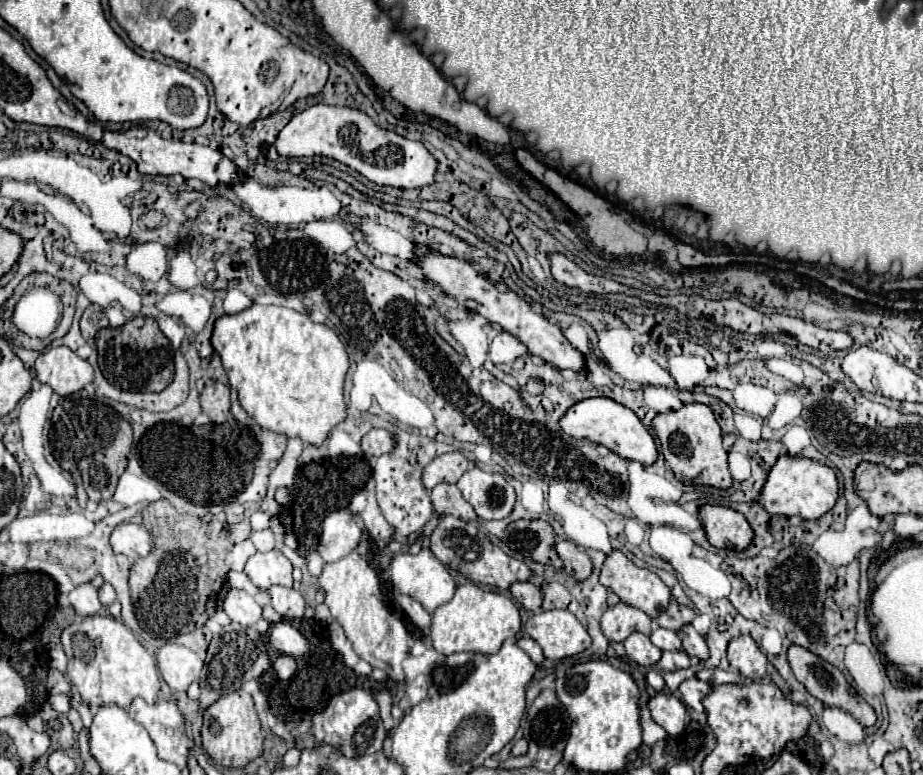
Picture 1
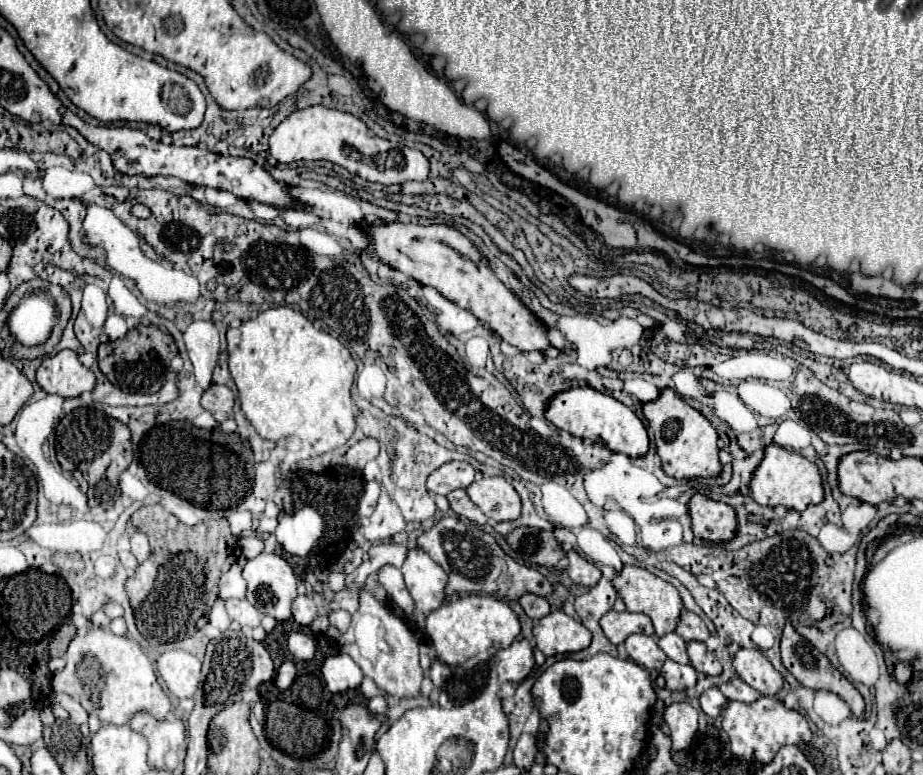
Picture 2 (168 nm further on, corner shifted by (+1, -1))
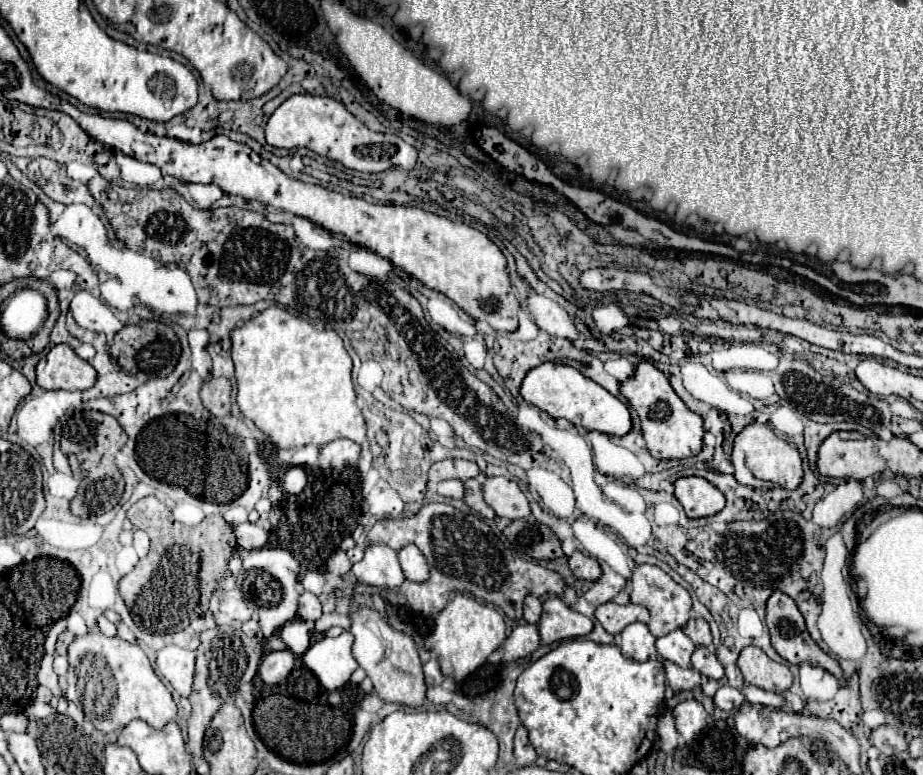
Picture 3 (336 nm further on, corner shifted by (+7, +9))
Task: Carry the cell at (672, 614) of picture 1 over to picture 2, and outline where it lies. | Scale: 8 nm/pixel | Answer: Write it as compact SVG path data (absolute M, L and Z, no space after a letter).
M681 611L681 619L677 621L675 633L681 635L685 641L705 641L709 637L707 625L691 611Z

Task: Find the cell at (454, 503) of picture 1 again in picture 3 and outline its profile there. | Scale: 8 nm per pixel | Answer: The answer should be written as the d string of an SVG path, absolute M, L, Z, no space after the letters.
M477 479L465 481L465 503L485 519L495 517L495 511L483 499L483 485Z

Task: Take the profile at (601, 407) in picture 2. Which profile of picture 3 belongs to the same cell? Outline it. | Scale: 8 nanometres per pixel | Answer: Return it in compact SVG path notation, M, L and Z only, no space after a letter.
M541 363L529 369L519 393L527 403L533 403L541 411L549 413L553 419L563 417L575 427L585 427L589 431L595 429L607 435L625 435L631 431L631 415L627 405L571 365Z

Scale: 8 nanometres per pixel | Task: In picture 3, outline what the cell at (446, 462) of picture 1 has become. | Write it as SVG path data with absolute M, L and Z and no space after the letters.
M445 459L439 463L433 463L429 469L429 481L439 483L445 479L471 479L477 477L481 471L477 467L477 463L473 461L465 461L465 459Z

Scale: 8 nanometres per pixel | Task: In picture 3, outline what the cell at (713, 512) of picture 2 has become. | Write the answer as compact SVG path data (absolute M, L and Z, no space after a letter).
M681 477L673 485L675 497L691 519L717 515L725 507L723 493L703 477Z

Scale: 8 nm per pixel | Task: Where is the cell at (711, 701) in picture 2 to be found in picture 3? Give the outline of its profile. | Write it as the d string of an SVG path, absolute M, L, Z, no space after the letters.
M723 685L723 687L715 693L713 701L715 701L715 705L717 705L719 709L723 709L723 711L733 711L733 709L737 709L739 705L745 703L745 695L743 695L739 689L735 689L735 687Z

